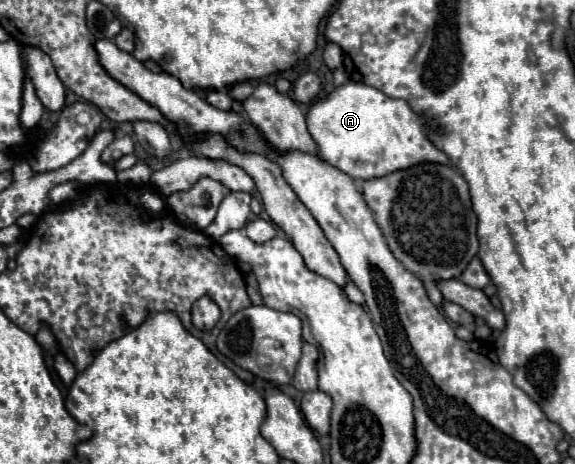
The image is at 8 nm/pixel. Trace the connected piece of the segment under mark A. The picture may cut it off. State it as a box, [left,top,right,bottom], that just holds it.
[306,82,448,180]

